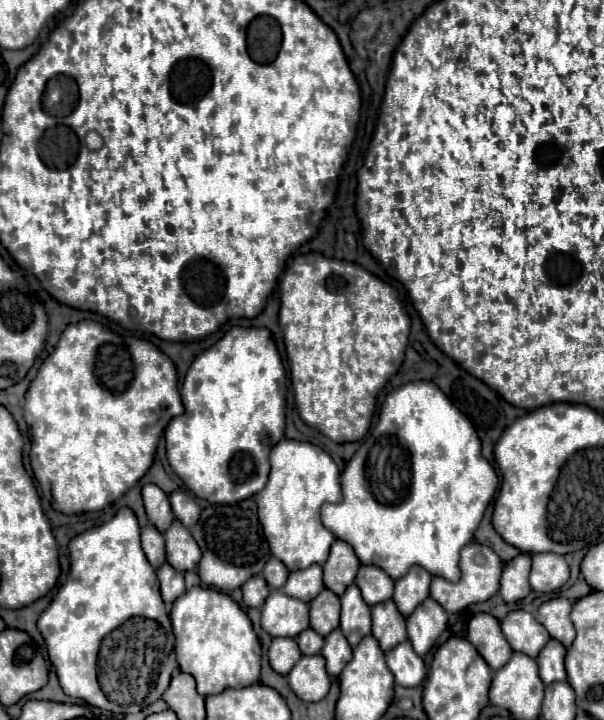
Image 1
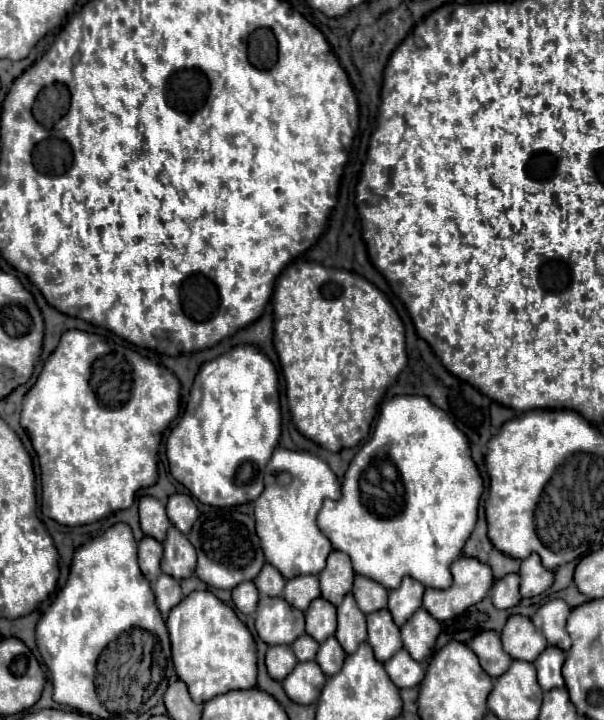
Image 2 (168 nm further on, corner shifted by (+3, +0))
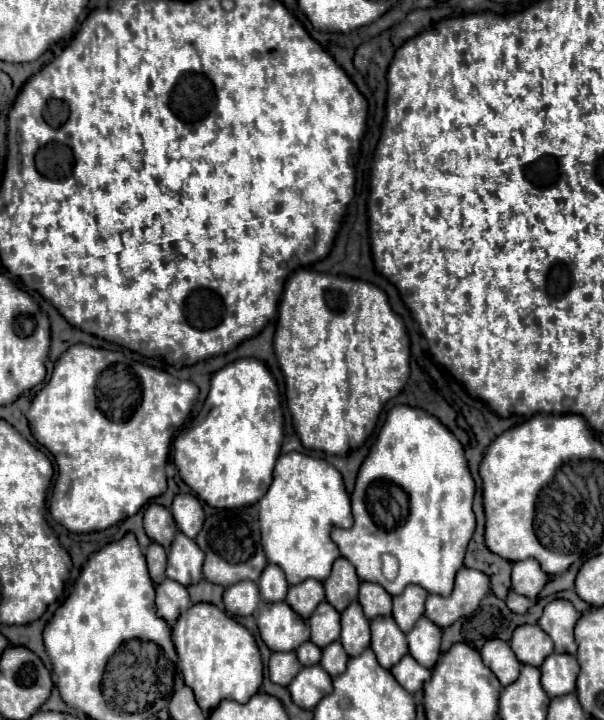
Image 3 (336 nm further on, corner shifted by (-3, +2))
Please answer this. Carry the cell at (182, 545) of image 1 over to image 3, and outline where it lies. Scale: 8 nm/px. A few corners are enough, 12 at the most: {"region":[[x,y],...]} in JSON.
{"region":[[178,532],[166,576],[184,586],[202,580],[204,552]]}

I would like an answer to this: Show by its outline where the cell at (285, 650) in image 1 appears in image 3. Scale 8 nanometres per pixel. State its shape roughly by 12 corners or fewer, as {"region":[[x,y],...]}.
{"region":[[272,652],[270,680],[288,686],[300,662],[296,652]]}

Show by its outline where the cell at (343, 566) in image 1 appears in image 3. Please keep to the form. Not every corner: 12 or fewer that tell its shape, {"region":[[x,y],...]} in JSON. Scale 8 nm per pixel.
{"region":[[340,556],[324,580],[326,600],[342,612],[358,598],[360,578]]}

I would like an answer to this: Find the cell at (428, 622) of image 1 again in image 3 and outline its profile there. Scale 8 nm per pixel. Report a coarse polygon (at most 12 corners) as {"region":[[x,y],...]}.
{"region":[[422,616],[406,634],[410,654],[426,668],[440,656],[442,630]]}

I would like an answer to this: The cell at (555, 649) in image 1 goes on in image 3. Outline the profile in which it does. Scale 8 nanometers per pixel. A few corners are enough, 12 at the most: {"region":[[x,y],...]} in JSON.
{"region":[[550,654],[540,666],[552,698],[574,692],[578,662],[572,654]]}

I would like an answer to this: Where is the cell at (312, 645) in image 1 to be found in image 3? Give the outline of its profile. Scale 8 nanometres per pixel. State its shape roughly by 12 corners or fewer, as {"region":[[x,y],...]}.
{"region":[[304,642],[296,656],[302,666],[320,662],[320,648]]}

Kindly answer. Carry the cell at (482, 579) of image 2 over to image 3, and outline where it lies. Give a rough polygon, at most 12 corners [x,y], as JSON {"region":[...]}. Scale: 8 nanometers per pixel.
{"region":[[460,568],[450,596],[430,594],[426,616],[448,628],[490,594],[488,576]]}

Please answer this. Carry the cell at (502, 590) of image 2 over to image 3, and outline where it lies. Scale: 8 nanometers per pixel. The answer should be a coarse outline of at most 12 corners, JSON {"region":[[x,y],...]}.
{"region":[[508,592],[506,606],[524,614],[530,608],[530,600],[516,592]]}

